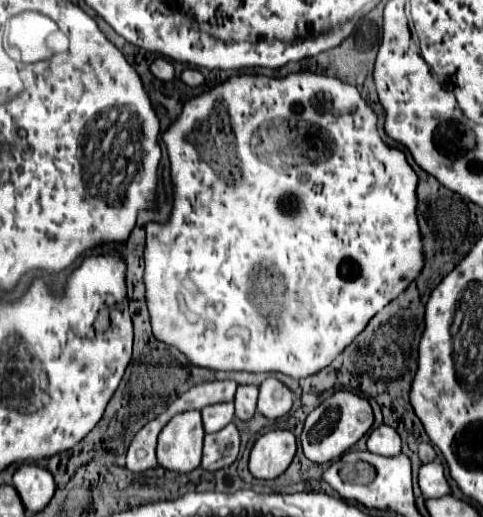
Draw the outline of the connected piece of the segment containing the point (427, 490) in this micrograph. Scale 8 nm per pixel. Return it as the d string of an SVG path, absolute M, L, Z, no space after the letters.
M431 461L431 463L421 465L419 487L427 499L429 497L443 497L449 493L449 483L443 475L443 465L439 461Z

